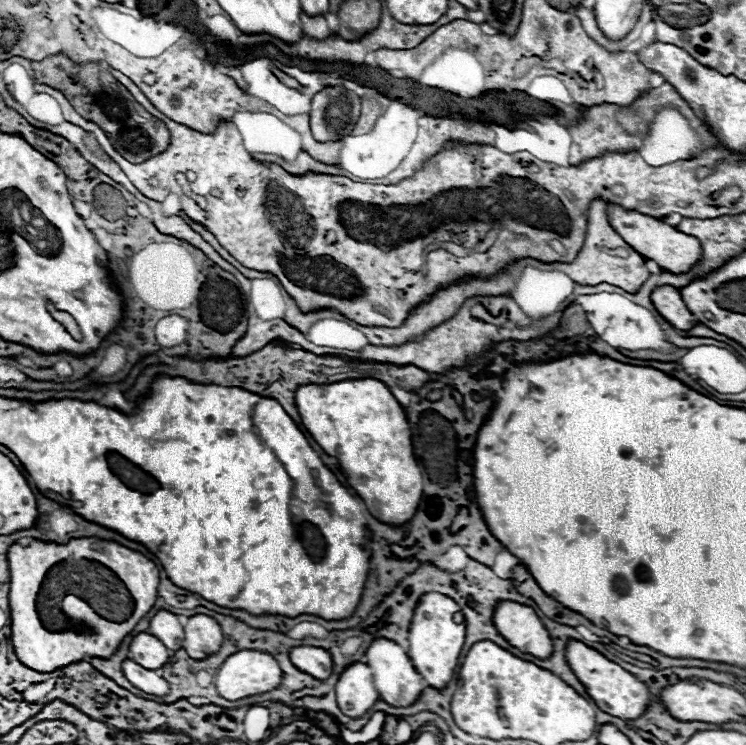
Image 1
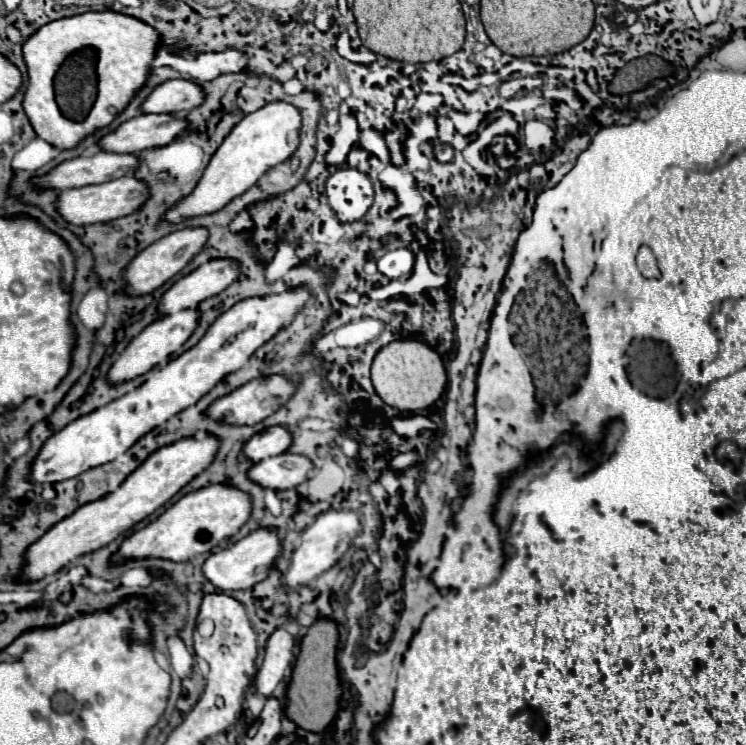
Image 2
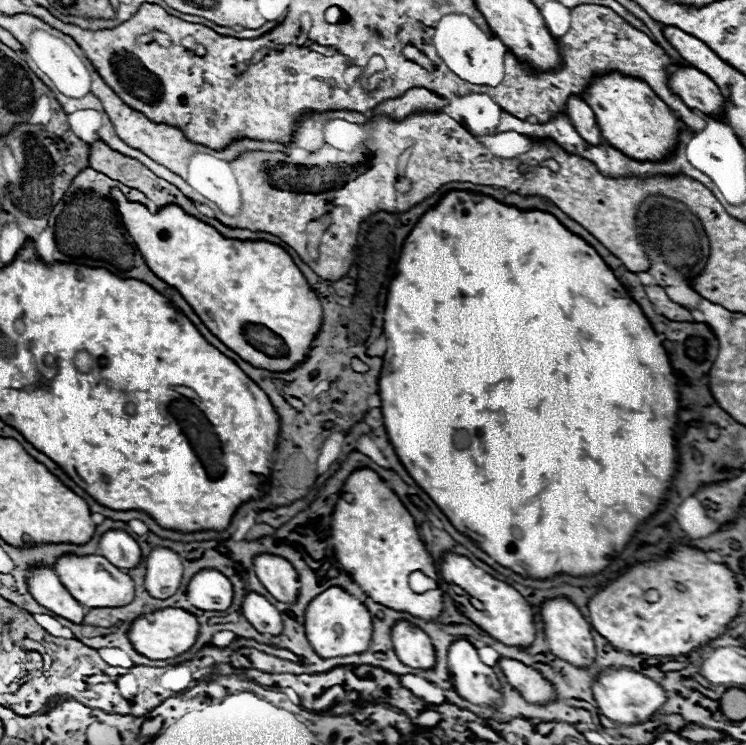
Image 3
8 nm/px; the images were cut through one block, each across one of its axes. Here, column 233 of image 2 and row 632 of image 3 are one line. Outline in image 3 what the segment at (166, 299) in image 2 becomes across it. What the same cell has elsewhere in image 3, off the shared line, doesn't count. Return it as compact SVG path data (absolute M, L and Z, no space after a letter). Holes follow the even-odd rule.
M248 592L242 600L242 614L248 618L248 622L260 630L260 634L282 634L284 630L284 622L282 622L282 614L260 594L256 592Z

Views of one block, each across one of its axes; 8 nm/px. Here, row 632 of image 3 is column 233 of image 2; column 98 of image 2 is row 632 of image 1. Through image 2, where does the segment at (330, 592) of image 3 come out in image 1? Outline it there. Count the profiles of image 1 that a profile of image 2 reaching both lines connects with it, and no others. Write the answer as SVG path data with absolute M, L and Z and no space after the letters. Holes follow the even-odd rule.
M428 592L420 598L420 602L416 604L416 610L412 614L406 654L412 660L414 668L424 676L424 680L436 688L444 688L450 682L454 668L458 664L460 650L464 646L466 626L454 622L456 612L460 612L460 606L452 598L448 598L440 592Z

